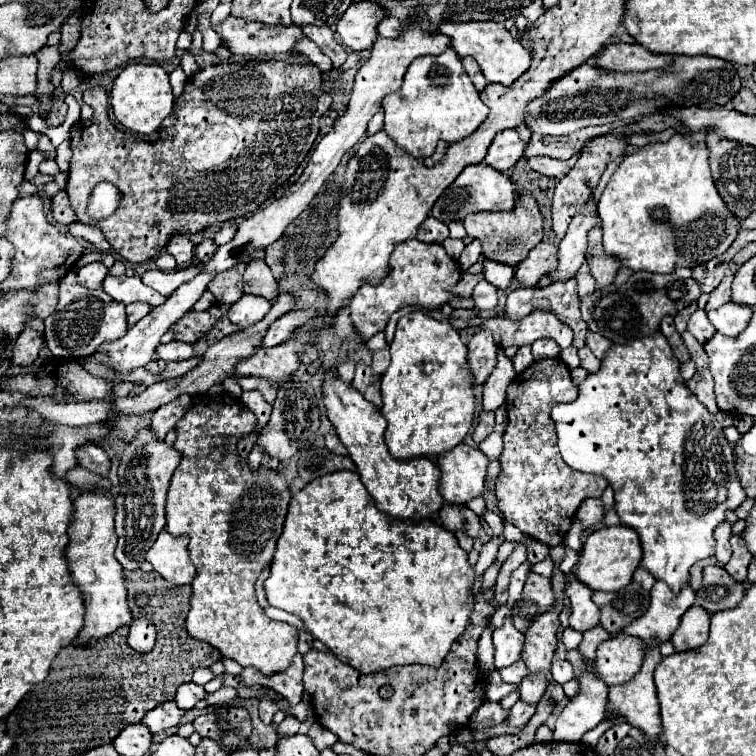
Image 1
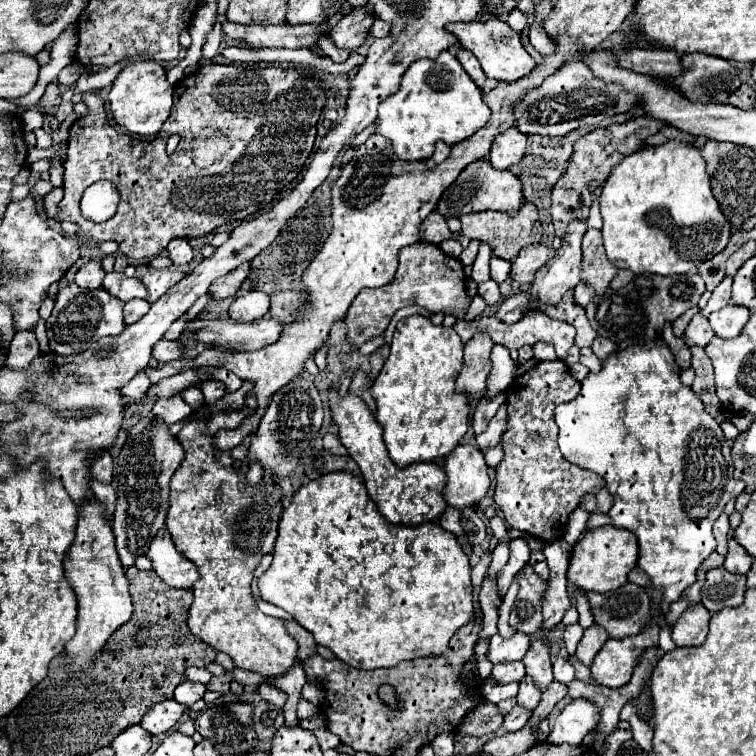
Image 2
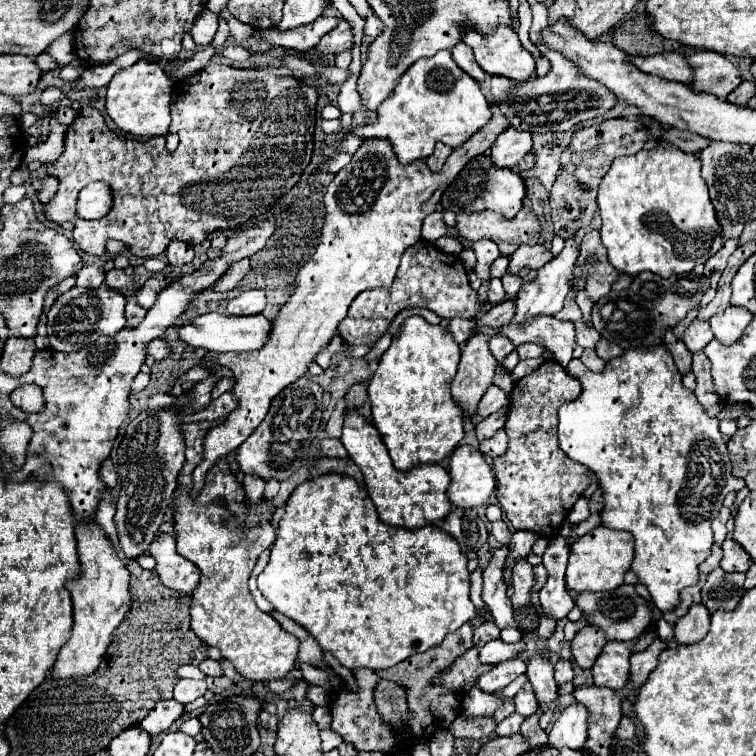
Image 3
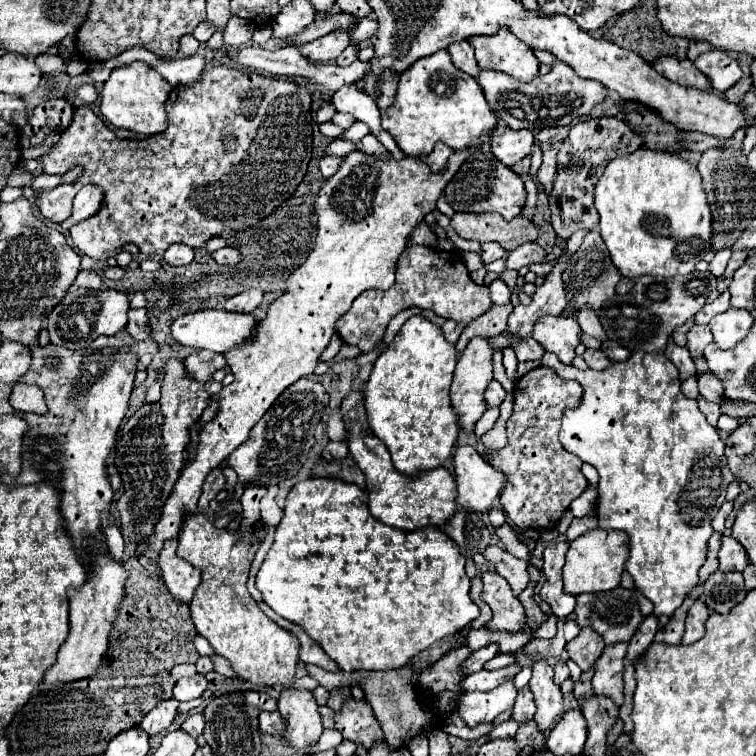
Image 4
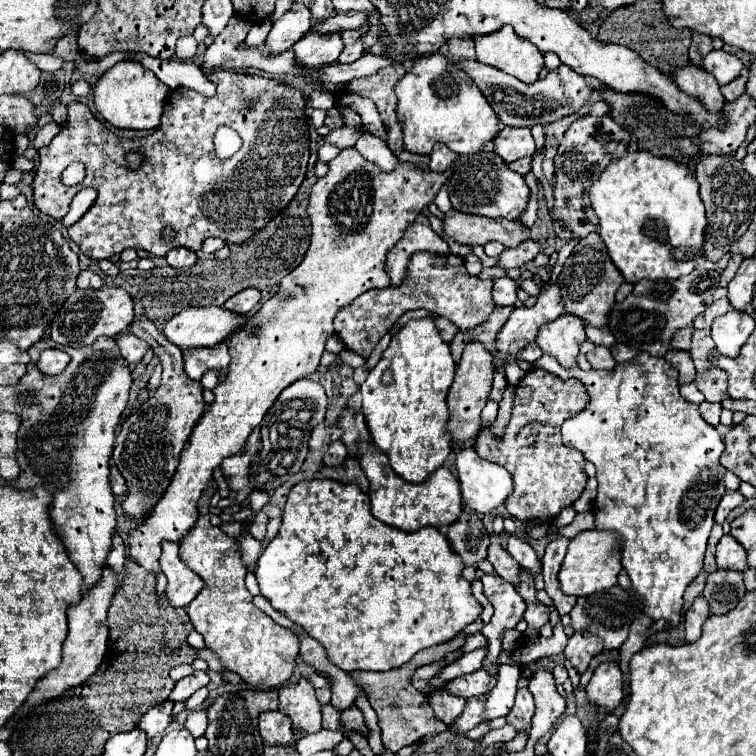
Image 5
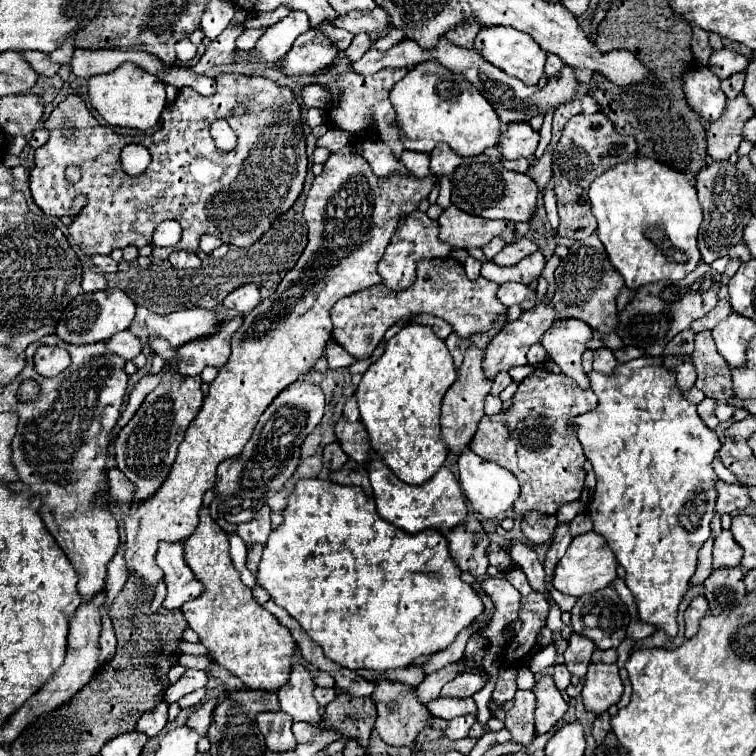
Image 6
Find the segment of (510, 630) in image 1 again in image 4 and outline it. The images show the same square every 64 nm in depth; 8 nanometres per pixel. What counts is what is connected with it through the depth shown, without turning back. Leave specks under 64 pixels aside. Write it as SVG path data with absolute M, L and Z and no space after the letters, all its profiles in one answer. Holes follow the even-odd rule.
M488 644L488 646L484 646L484 648L472 652L472 654L470 654L462 664L460 664L460 672L462 672L462 674L478 672L478 670L482 670L484 662L488 662L490 658L494 658L496 654L500 654L498 644Z

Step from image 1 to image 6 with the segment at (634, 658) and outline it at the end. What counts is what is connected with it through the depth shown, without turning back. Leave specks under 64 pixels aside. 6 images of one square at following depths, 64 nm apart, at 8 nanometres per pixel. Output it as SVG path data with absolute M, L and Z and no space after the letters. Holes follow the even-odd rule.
M590 664L586 672L586 682L582 686L582 700L584 708L600 714L606 712L610 706L618 704L624 692L624 684L618 674L616 664Z

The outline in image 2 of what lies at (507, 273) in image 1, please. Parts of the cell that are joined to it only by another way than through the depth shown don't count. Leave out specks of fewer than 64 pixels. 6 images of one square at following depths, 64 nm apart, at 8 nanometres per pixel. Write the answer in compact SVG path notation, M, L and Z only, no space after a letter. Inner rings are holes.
M494 256L490 260L490 278L496 280L498 284L502 284L510 274L510 262L508 260L500 260L498 256Z

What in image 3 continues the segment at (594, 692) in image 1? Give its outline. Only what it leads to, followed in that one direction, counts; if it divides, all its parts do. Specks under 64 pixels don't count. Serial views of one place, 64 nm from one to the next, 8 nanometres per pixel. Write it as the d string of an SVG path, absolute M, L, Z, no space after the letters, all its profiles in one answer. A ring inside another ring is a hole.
M572 704L562 710L560 718L548 732L548 746L582 750L586 742L586 730L588 730L586 708L582 704Z

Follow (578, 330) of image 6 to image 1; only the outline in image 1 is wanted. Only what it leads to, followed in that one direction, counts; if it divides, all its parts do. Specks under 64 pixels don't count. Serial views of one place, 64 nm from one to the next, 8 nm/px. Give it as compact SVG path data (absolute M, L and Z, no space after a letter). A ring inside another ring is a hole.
M534 310L518 322L498 316L488 318L480 326L468 326L458 332L464 340L468 340L478 330L490 330L494 334L496 344L502 348L510 348L510 346L520 348L532 344L538 338L552 338L560 346L560 350L566 350L572 344L572 336L574 336L568 324L560 322L552 312L544 312L544 310Z

